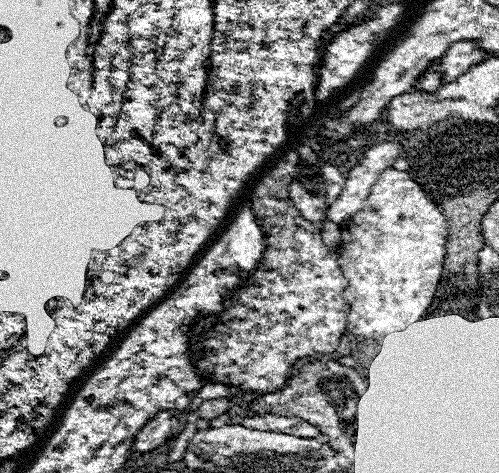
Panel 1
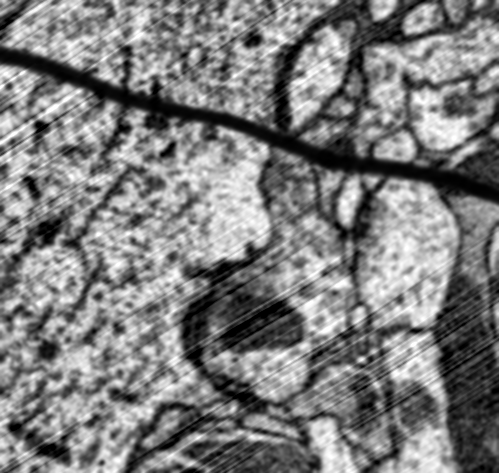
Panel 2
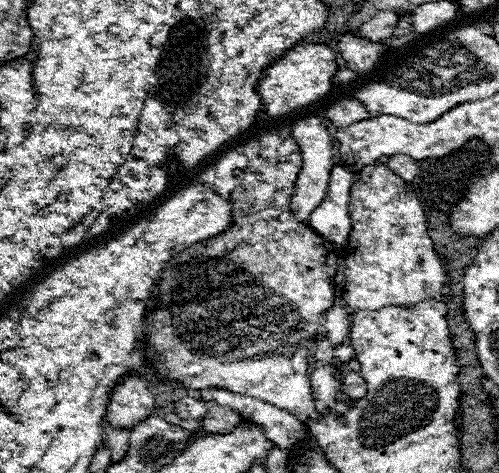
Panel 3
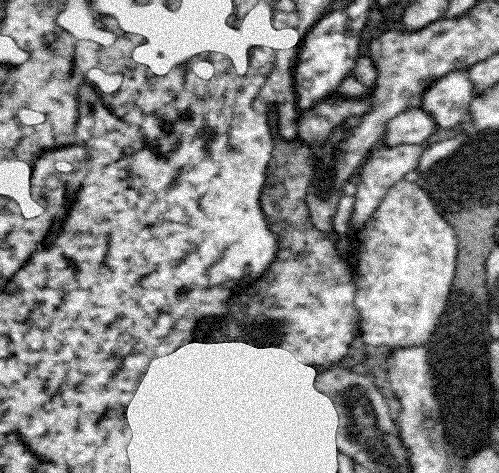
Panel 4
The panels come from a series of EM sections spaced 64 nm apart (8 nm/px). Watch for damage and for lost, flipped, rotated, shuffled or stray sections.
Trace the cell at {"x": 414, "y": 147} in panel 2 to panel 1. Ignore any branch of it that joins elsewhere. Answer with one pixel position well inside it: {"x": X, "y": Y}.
{"x": 490, "y": 94}

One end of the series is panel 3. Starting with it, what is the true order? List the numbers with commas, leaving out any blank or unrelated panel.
3, 2, 4, 1

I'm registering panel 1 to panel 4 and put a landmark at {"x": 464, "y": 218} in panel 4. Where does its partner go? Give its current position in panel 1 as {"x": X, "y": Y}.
{"x": 455, "y": 210}

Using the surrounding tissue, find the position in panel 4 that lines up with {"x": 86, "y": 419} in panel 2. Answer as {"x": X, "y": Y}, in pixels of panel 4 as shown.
{"x": 84, "y": 426}

